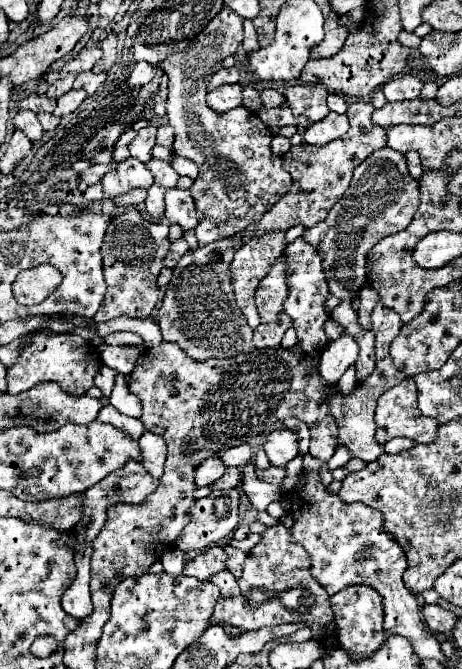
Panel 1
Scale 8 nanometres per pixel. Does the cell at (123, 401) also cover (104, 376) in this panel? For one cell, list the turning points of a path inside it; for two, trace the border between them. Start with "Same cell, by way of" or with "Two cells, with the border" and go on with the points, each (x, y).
Two cells, with the border (109, 397), (111, 395), (111, 392), (113, 391), (115, 385), (115, 378), (118, 373)

